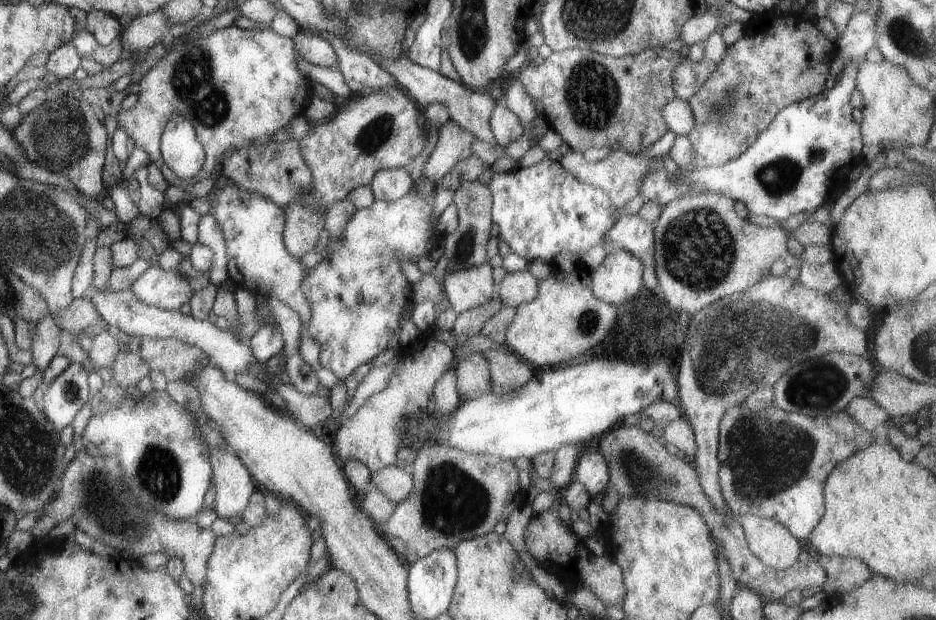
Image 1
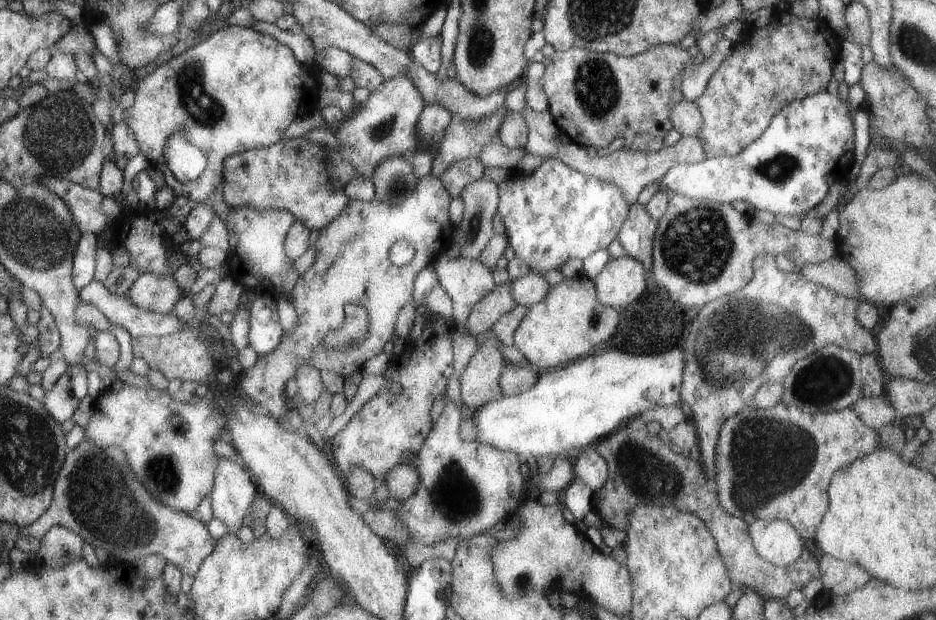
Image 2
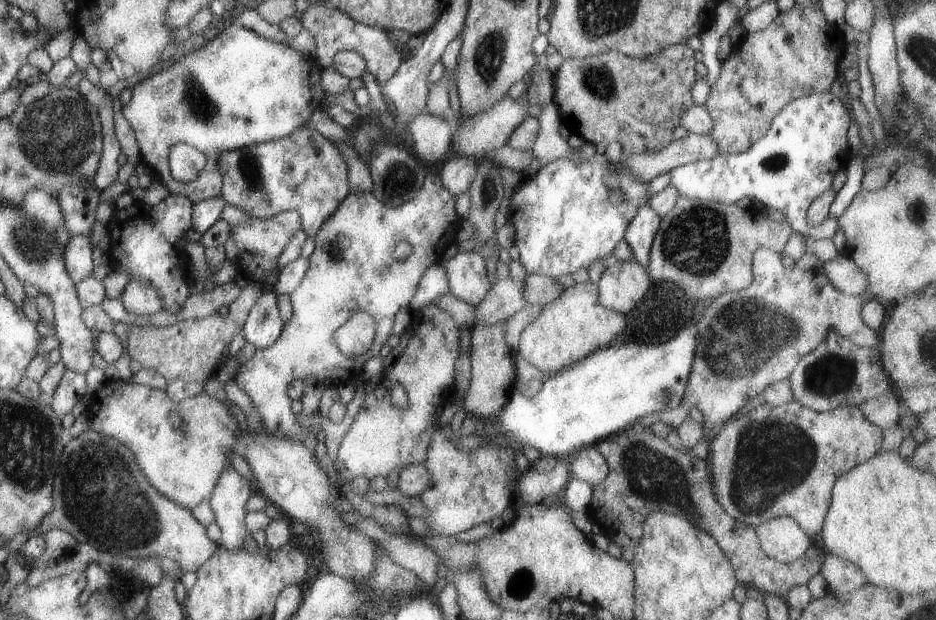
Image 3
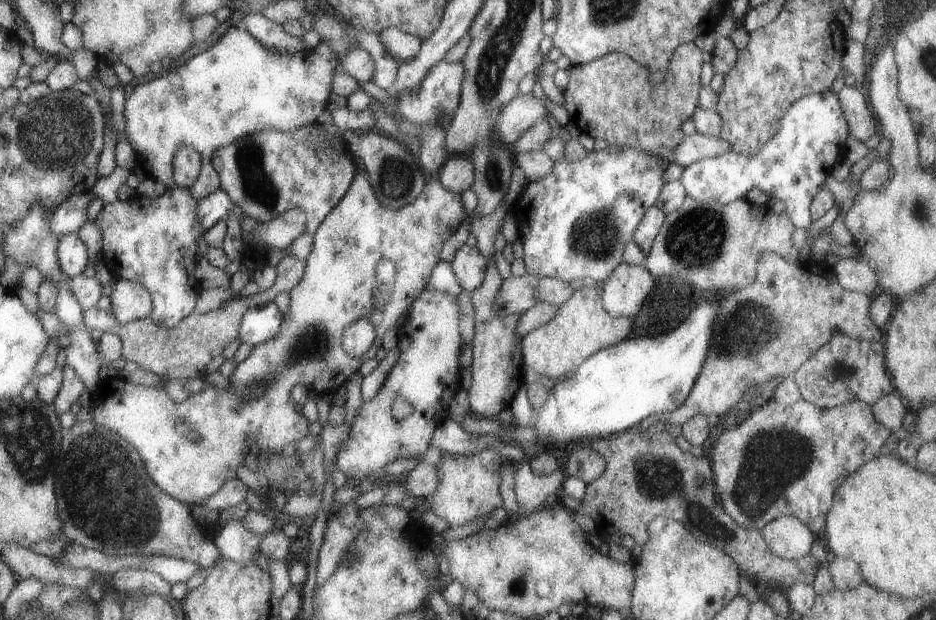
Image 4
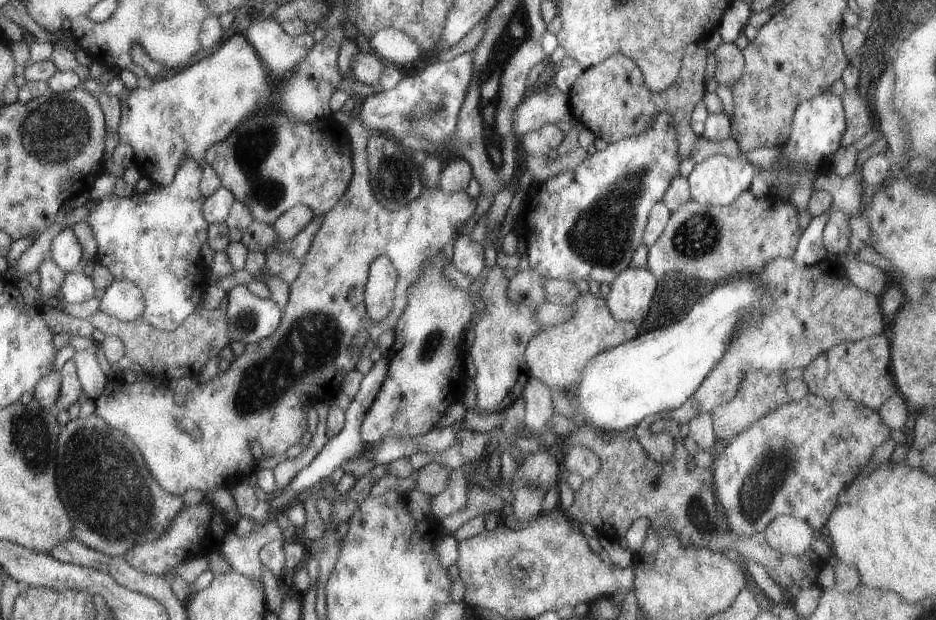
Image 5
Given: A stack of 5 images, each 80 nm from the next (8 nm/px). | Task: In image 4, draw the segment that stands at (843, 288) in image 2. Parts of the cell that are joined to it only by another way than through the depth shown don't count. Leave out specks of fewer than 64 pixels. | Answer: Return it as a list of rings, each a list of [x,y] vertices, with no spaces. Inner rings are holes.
[[[838,258],[838,262],[831,266],[831,270],[835,275],[835,282],[845,290],[857,291],[867,296],[873,296],[877,293],[878,284],[874,270],[871,270],[865,261]]]

